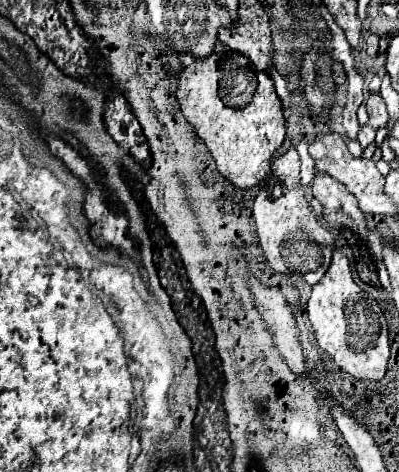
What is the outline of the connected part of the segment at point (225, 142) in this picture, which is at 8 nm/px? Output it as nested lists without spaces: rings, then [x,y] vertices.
[[[217,42],[215,52],[209,58],[203,58],[195,62],[193,66],[181,70],[177,100],[187,122],[193,124],[195,132],[199,134],[199,138],[207,144],[209,152],[213,154],[217,162],[217,170],[235,188],[247,190],[271,178],[271,156],[283,144],[283,138],[285,138],[283,108],[281,108],[281,100],[275,94],[273,80],[265,72],[255,70],[251,62],[245,56],[241,56],[241,52],[235,52],[227,48],[225,44]]]

